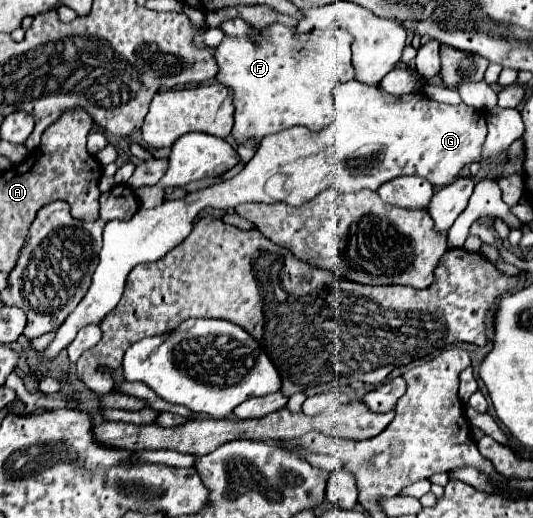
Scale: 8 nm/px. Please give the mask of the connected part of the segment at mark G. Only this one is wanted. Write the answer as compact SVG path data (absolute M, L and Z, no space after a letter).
M356 80L340 84L334 90L332 122L324 130L310 132L294 126L278 134L270 134L262 140L252 160L234 178L190 192L180 200L162 202L150 210L140 208L130 220L108 222L104 228L100 262L92 274L90 290L56 330L54 340L40 354L40 362L54 360L64 348L68 348L80 328L100 324L122 298L128 272L136 264L160 260L166 252L176 248L182 238L186 240L200 210L228 210L244 202L274 202L274 198L264 190L268 178L274 174L284 174L288 178L288 196L284 202L290 206L302 206L330 186L336 186L342 192L356 192L362 188L376 190L384 182L398 176L422 176L434 188L442 188L454 182L464 166L482 162L486 132L486 114L466 104L440 104L426 98L422 92L392 96L380 86L366 86Z

